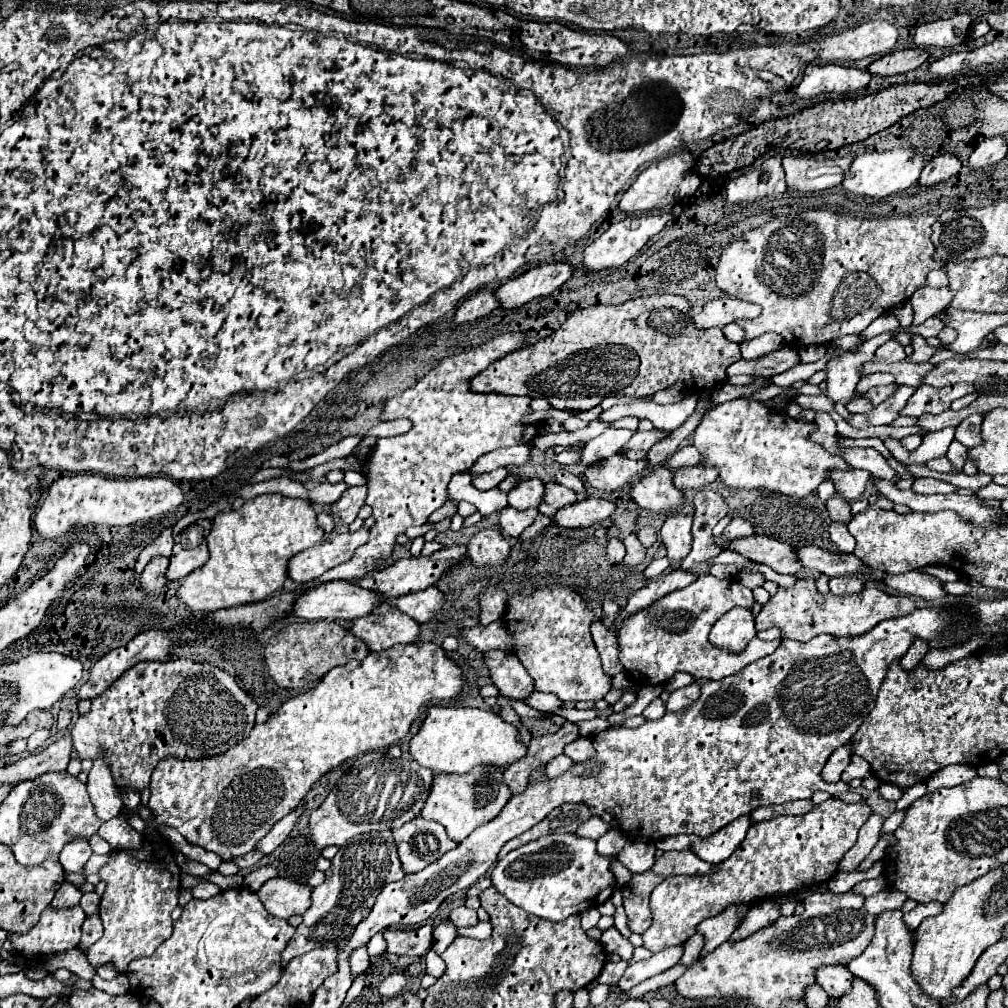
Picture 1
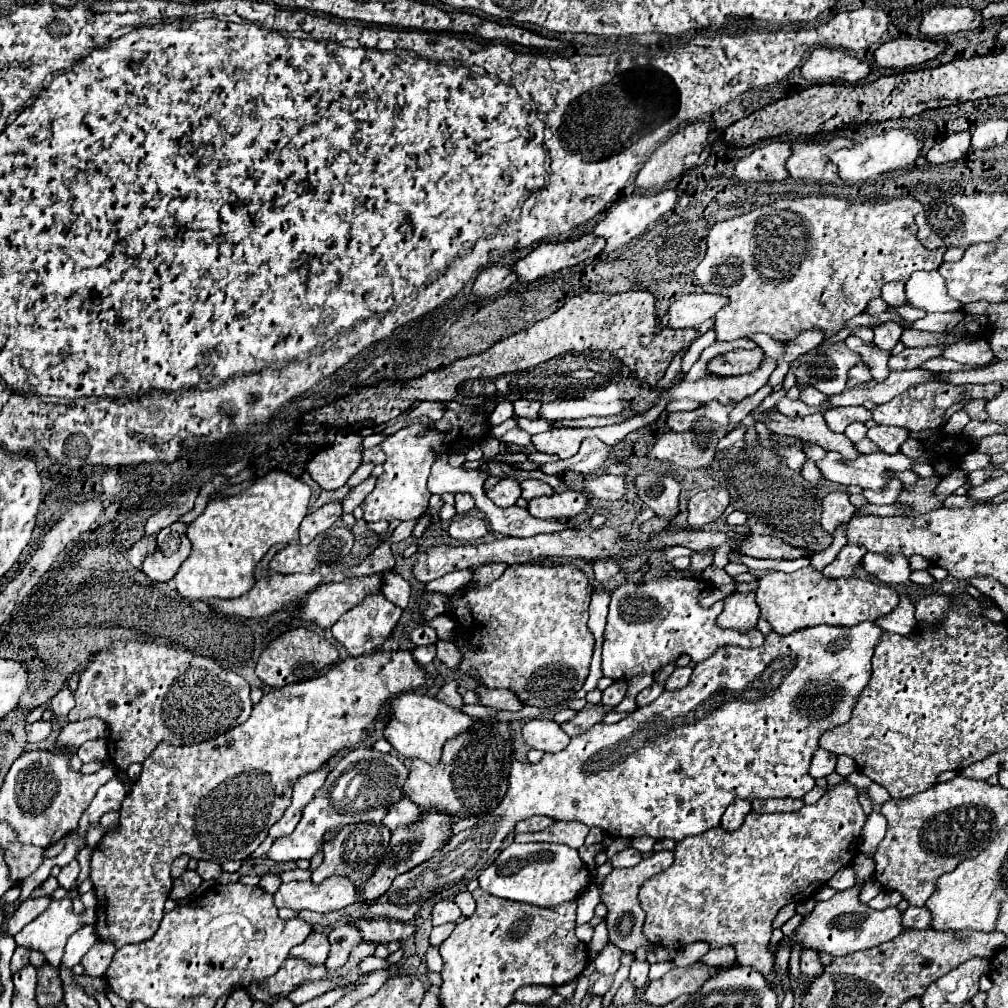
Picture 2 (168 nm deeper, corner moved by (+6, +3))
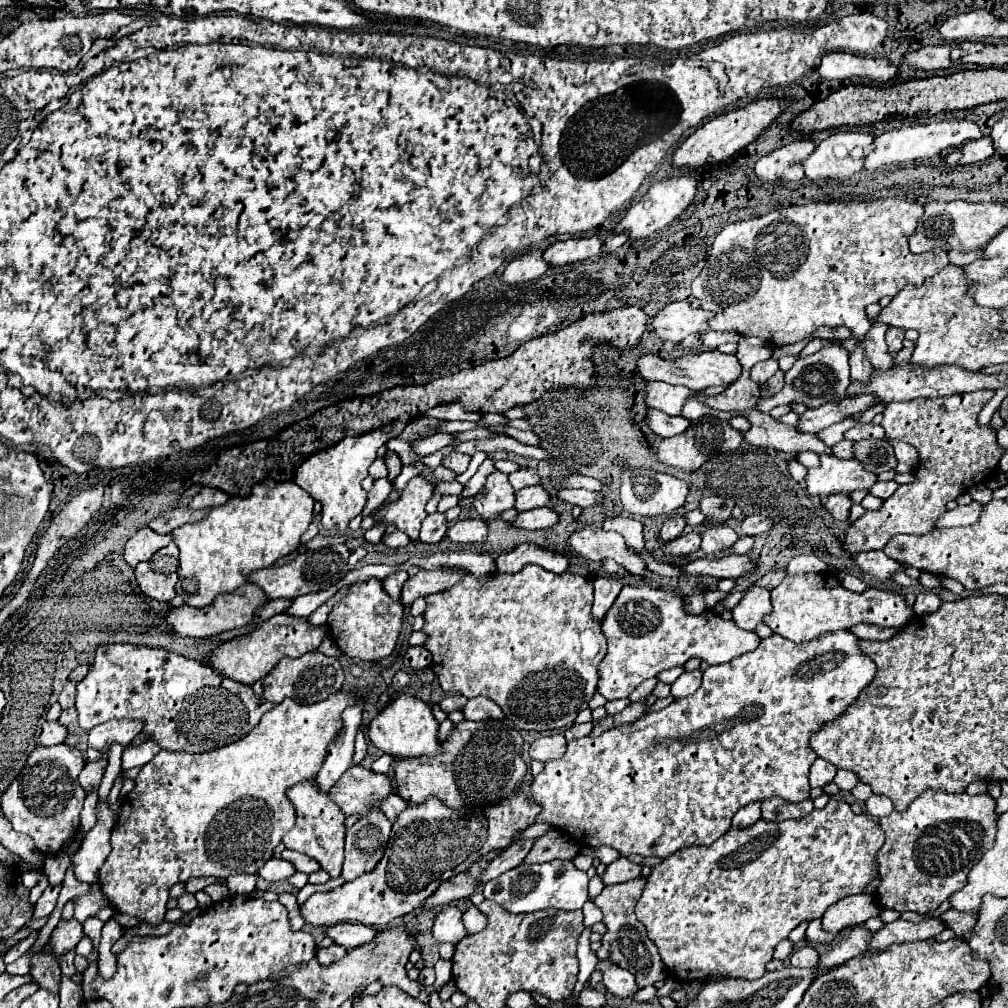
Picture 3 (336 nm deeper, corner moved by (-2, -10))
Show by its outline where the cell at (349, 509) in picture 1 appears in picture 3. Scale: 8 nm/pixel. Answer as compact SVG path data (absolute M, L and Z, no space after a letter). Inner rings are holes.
M375 479L375 485L373 485L373 489L367 495L367 505L365 505L365 509L363 509L361 515L367 517L371 511L375 511L387 499L387 495L391 491L393 491L393 487L391 487L391 483L387 479Z

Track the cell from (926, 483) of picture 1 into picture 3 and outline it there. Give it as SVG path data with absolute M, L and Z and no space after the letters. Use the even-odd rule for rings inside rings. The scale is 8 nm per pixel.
M879 481L877 485L871 487L869 493L879 499L889 499L897 491L897 487L899 487L899 483L895 483L895 481Z

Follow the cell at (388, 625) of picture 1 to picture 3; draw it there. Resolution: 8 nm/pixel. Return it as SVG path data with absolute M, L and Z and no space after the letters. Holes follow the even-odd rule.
M367 577L349 585L347 595L331 609L327 625L333 641L337 643L343 655L365 661L377 661L391 655L397 643L397 635L401 631L401 617L403 605L399 601L393 601L385 593L385 589L381 589L381 579Z

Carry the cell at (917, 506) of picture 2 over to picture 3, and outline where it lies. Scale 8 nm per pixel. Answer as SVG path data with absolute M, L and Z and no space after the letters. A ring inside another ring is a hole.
M985 389L941 399L889 403L885 407L881 423L885 433L891 433L893 439L901 439L913 445L919 453L919 467L915 469L913 483L899 485L899 489L887 501L883 501L877 511L865 511L857 521L847 527L843 549L849 555L859 551L883 549L889 537L899 533L929 533L933 529L933 521L937 521L937 517L945 513L947 501L953 501L969 487L981 483L999 465L999 459L1005 449L999 447L995 429L977 423L979 411L993 395L993 389Z

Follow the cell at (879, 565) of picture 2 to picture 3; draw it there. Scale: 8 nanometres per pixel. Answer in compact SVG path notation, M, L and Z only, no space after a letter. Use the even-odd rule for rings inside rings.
M865 551L865 553L857 553L853 555L855 563L863 569L863 573L877 577L879 581L889 581L893 571L899 567L897 561L885 557L883 551Z

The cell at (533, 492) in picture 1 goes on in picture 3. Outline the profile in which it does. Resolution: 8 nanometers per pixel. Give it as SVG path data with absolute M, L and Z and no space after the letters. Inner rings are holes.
M493 471L483 489L473 497L475 511L485 519L497 519L501 511L513 507L513 487L507 481L507 475L501 471Z

